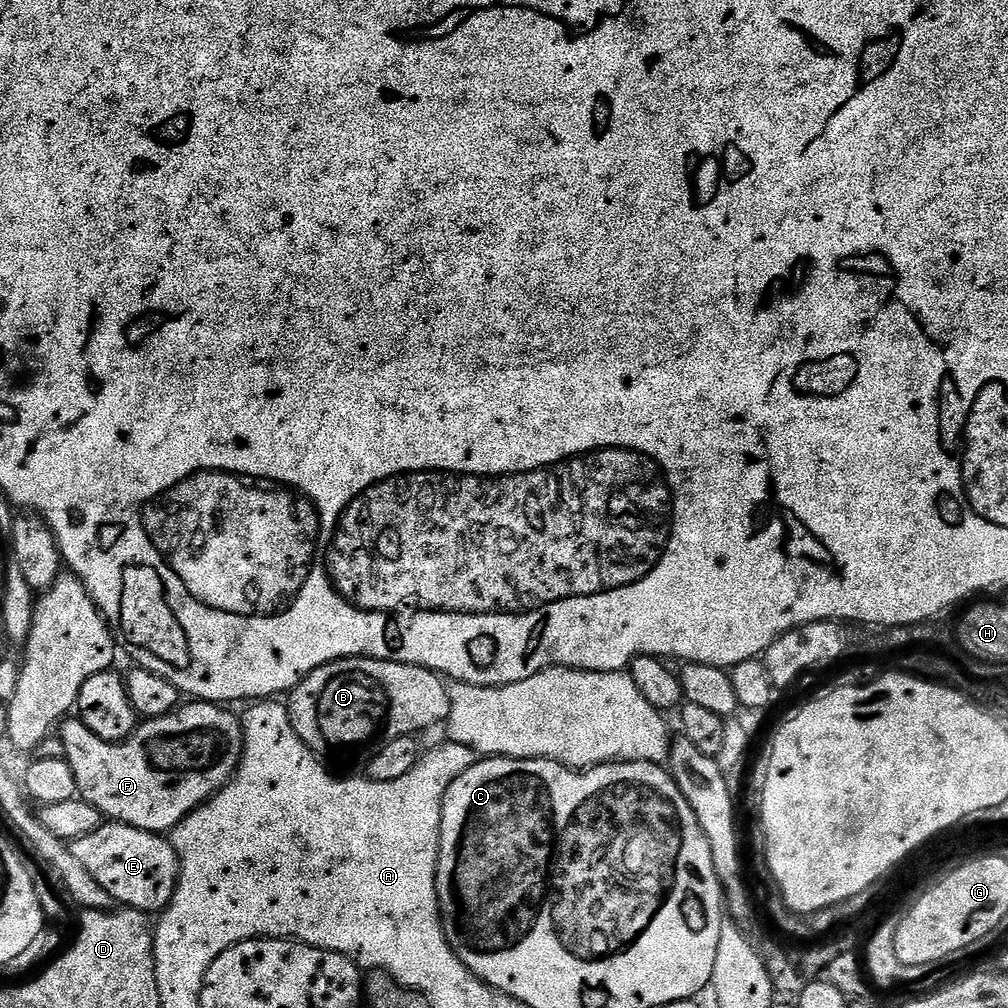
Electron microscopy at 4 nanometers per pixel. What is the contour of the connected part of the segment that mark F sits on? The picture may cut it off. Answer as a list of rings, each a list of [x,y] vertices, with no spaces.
[[[188,702],[185,708],[183,705],[177,707],[174,712],[167,712],[165,716],[159,716],[153,720],[145,719],[143,722],[137,723],[134,731],[125,740],[115,742],[98,738],[98,734],[94,734],[94,730],[90,730],[79,718],[65,719],[59,725],[58,735],[64,747],[64,759],[67,760],[70,770],[74,770],[74,782],[76,783],[79,799],[90,802],[90,806],[97,808],[109,821],[118,824],[129,824],[138,830],[146,830],[157,834],[171,833],[172,829],[177,828],[195,808],[205,804],[217,790],[224,787],[232,779],[237,766],[240,765],[240,759],[244,753],[244,730],[237,713],[235,716],[234,713],[227,712],[224,708],[227,707],[216,702]]]

